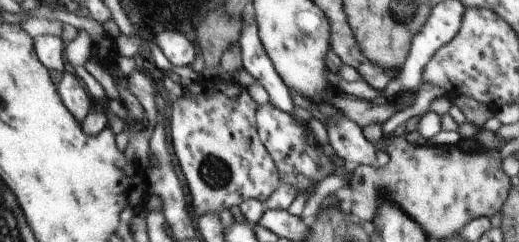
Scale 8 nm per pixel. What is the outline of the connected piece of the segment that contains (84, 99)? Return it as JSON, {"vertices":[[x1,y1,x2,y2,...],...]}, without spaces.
{"vertices":[[70,69,64,71,58,87,66,107,74,113,78,120,84,121,93,107,93,99,90,91,85,88,83,81]]}

